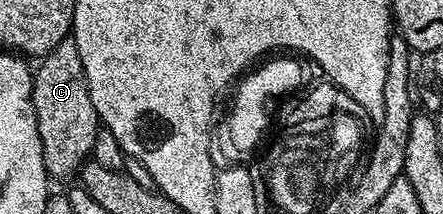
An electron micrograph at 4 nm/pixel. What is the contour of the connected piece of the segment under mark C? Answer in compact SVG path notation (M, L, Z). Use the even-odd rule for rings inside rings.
M73 37L62 40L39 61L34 73L33 110L36 112L47 173L54 177L79 171L93 153L100 123L98 113L92 107L83 61Z

